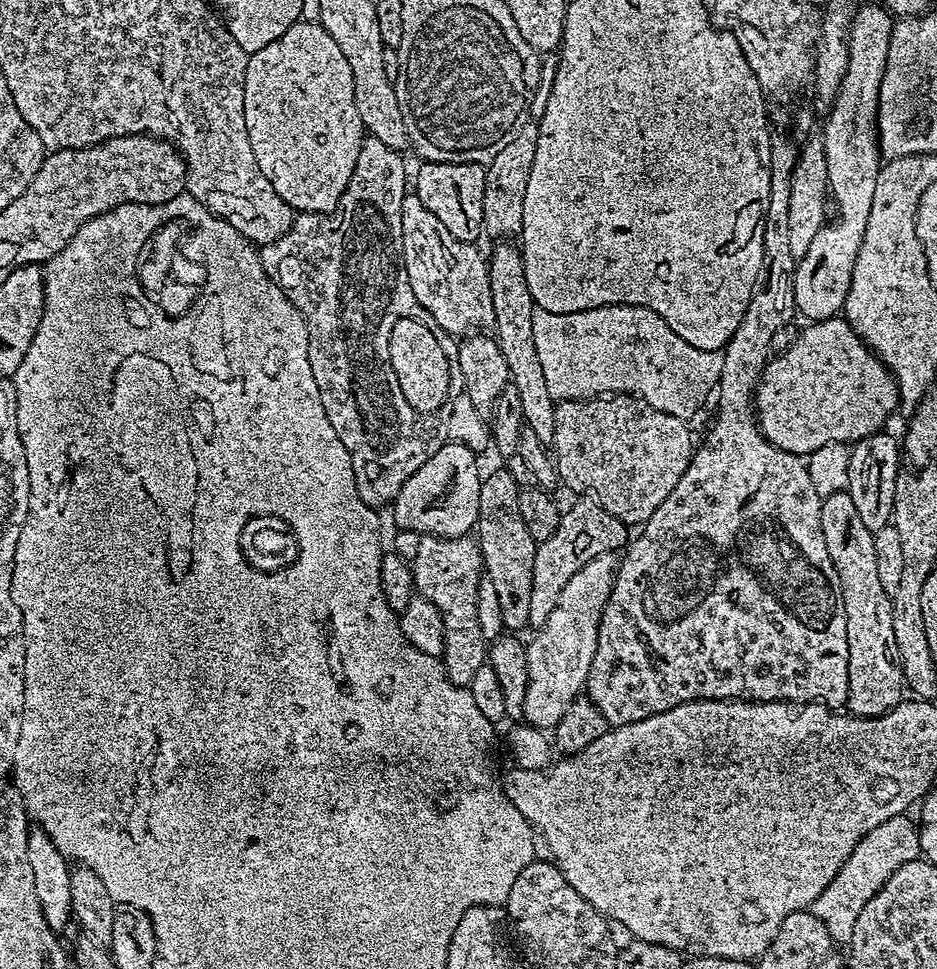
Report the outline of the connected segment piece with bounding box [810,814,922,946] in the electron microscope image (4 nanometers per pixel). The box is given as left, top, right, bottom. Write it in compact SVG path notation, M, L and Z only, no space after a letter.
M906 814L895 815L864 835L851 852L850 858L839 868L830 886L826 886L822 894L815 899L810 910L826 926L833 943L847 945L852 940L854 924L863 907L870 902L870 898L882 888L894 870L921 857L919 827L909 818Z

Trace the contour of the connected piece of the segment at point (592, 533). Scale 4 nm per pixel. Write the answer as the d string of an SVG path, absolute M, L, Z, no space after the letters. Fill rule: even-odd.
M587 498L573 499L569 508L560 513L558 530L554 530L554 538L546 538L546 542L537 544L534 554L534 590L530 590L529 625L538 630L550 618L554 606L558 606L558 598L566 587L566 582L586 566L598 554L616 552L629 543L629 525L624 524L614 514L610 514L597 500Z

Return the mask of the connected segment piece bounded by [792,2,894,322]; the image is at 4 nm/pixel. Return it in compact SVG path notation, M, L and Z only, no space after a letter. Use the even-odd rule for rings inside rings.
M883 3L864 4L851 17L848 25L848 61L846 74L840 83L840 89L831 97L832 110L828 114L828 140L826 151L828 153L828 182L830 196L834 201L836 220L829 219L818 235L806 250L806 254L796 265L796 277L792 285L796 291L796 303L799 311L804 312L805 321L815 322L828 320L832 316L840 316L844 310L846 294L850 294L850 284L854 278L854 262L858 258L858 250L862 246L862 238L866 234L866 222L870 222L870 206L874 203L874 190L878 183L878 174L882 163L880 151L880 87L886 62L890 54L890 38L894 27L894 17Z

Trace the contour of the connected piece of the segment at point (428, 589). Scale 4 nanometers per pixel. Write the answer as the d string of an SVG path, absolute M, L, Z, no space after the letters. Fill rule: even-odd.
M471 535L425 536L418 542L418 555L410 562L416 592L433 603L441 612L444 623L442 663L450 682L467 686L478 666L486 662L486 641L478 626L480 585L484 576L484 559L480 545Z

